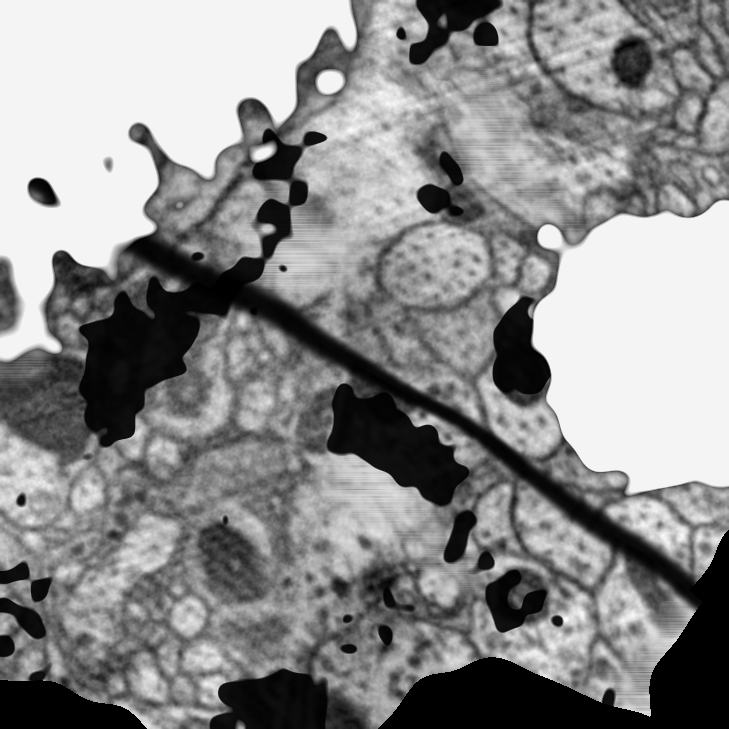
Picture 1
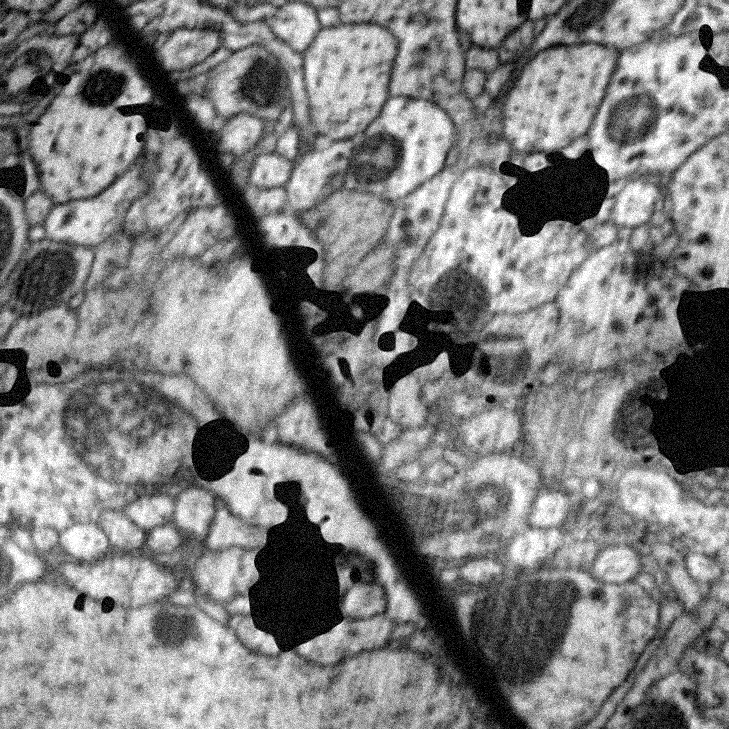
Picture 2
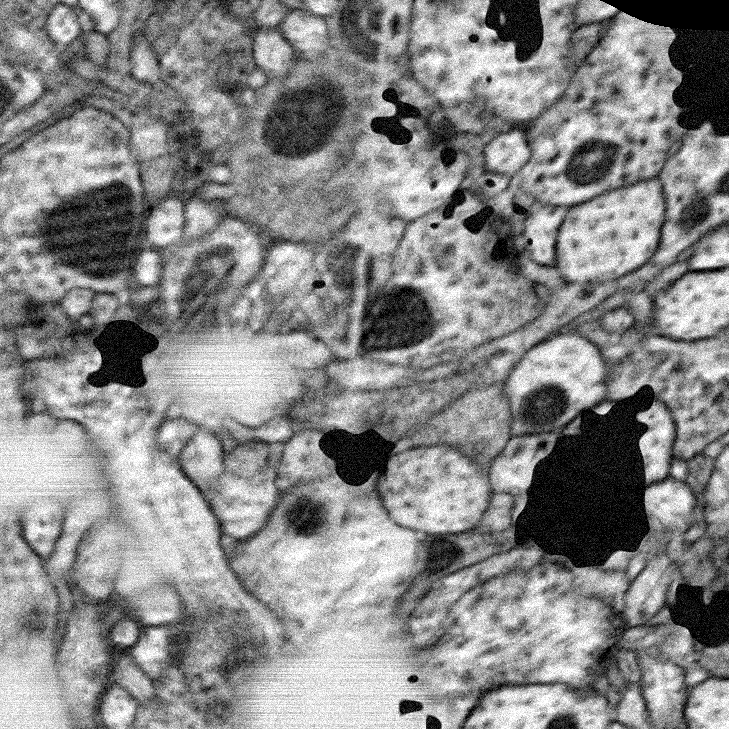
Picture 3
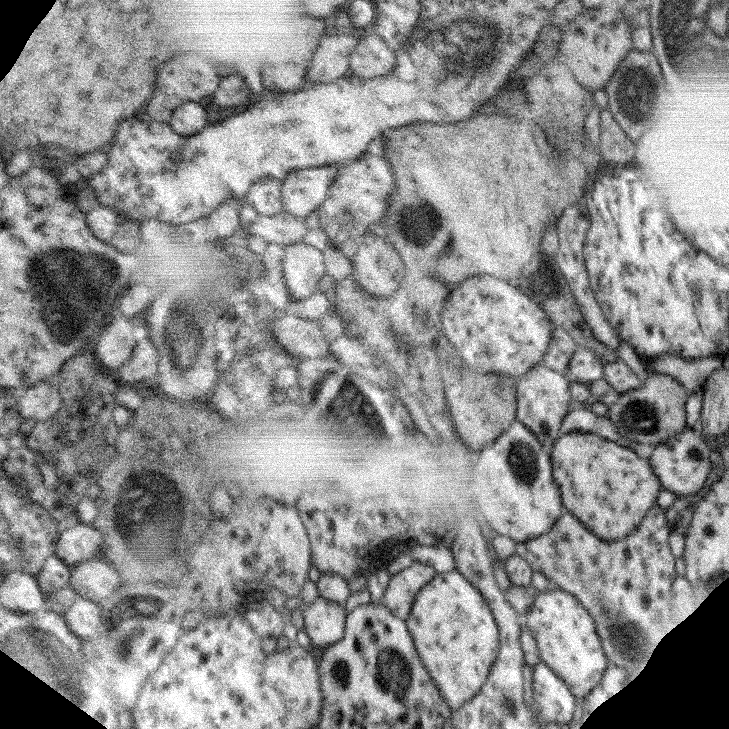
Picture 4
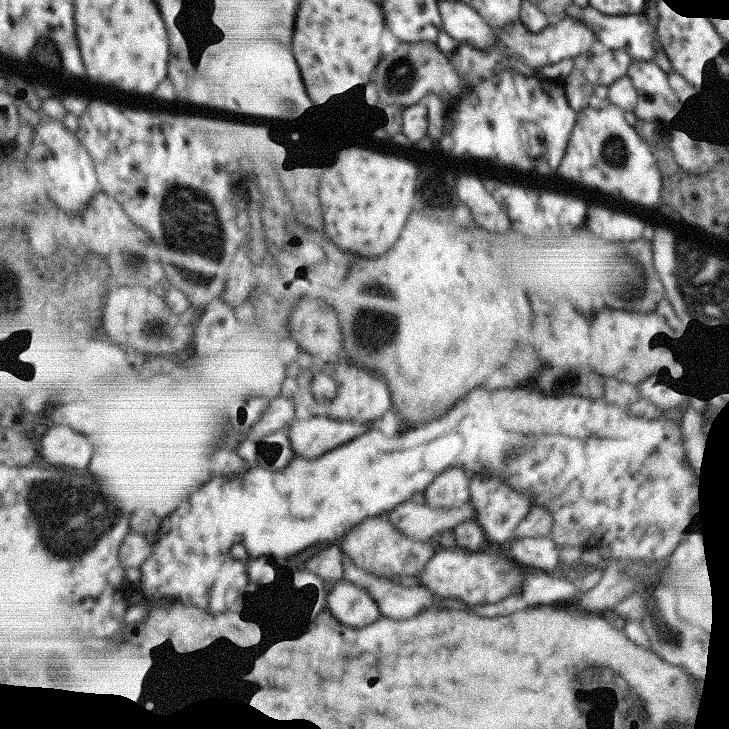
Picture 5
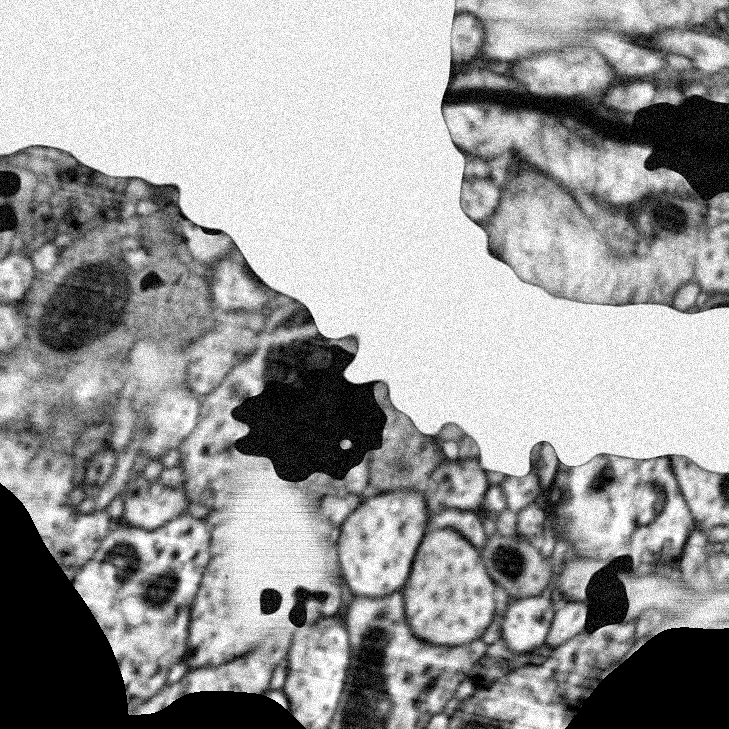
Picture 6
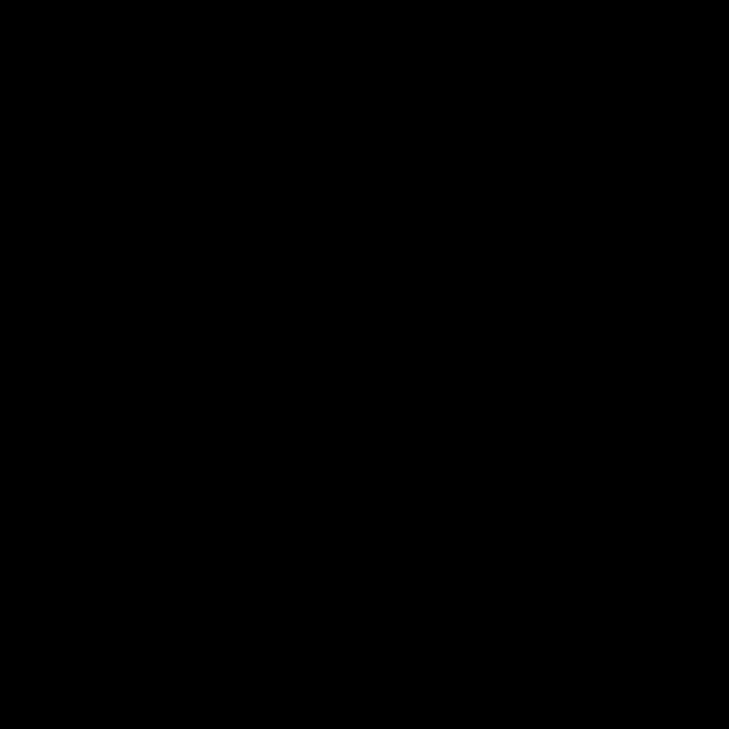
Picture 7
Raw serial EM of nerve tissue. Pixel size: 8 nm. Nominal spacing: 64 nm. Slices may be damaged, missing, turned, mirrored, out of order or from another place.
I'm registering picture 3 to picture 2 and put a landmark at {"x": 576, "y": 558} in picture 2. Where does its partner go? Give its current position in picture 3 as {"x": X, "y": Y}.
{"x": 154, "y": 185}

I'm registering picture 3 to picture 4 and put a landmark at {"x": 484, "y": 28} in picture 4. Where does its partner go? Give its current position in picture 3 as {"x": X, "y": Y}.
{"x": 229, "y": 703}

